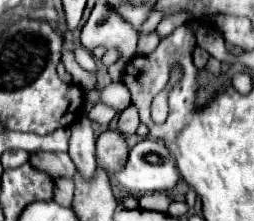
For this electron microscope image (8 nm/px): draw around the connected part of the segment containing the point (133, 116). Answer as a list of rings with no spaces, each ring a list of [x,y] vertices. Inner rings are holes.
[[[129,105],[121,115],[119,115],[119,131],[123,135],[133,135],[139,127],[139,111],[135,105]]]

